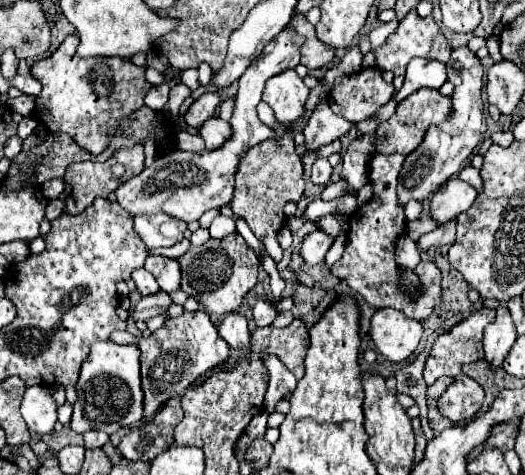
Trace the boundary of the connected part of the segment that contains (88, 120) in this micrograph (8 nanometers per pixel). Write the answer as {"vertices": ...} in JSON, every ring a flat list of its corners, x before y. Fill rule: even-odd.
{"vertices":[[69,35,51,57,33,63,31,73,43,85,35,101,35,117,51,131,71,135,81,147,99,155,109,147,113,131,145,105,145,95,153,85,145,79,145,69,131,61,119,59,119,67,101,67,99,59,79,59,77,45,77,35]]}

